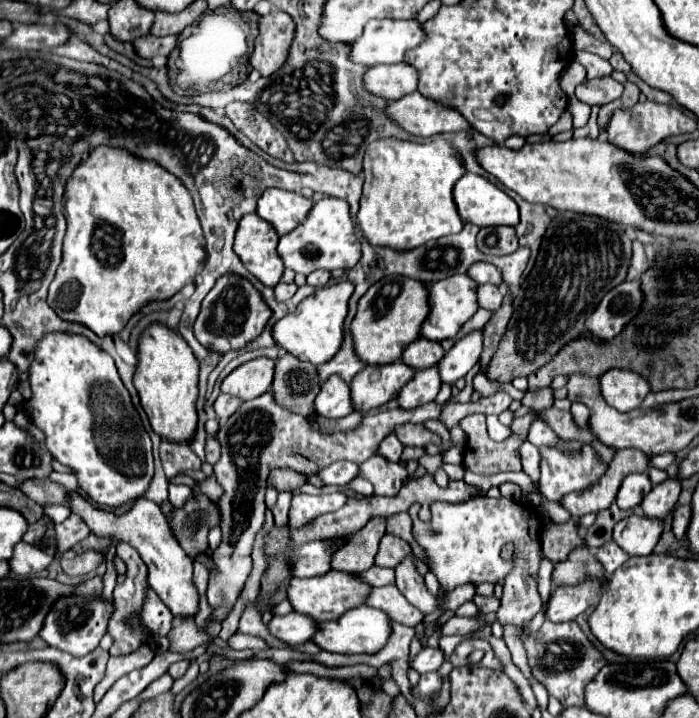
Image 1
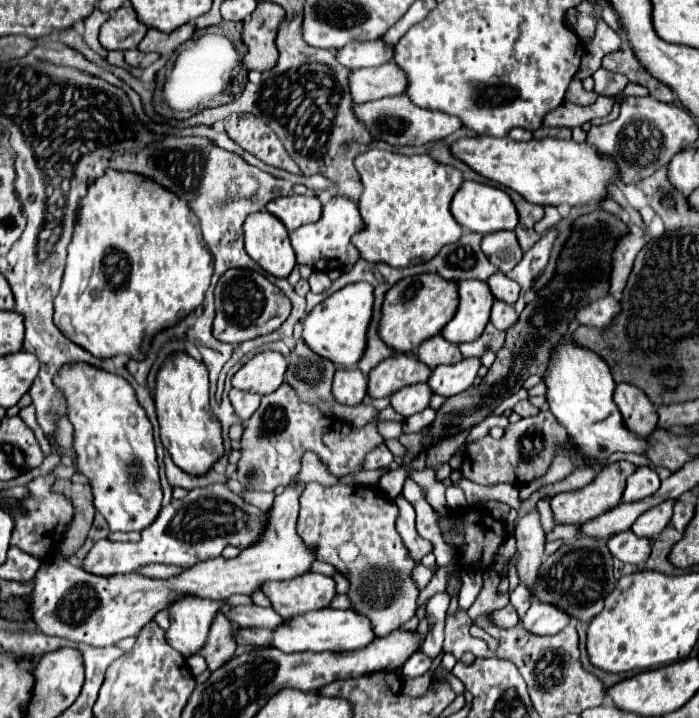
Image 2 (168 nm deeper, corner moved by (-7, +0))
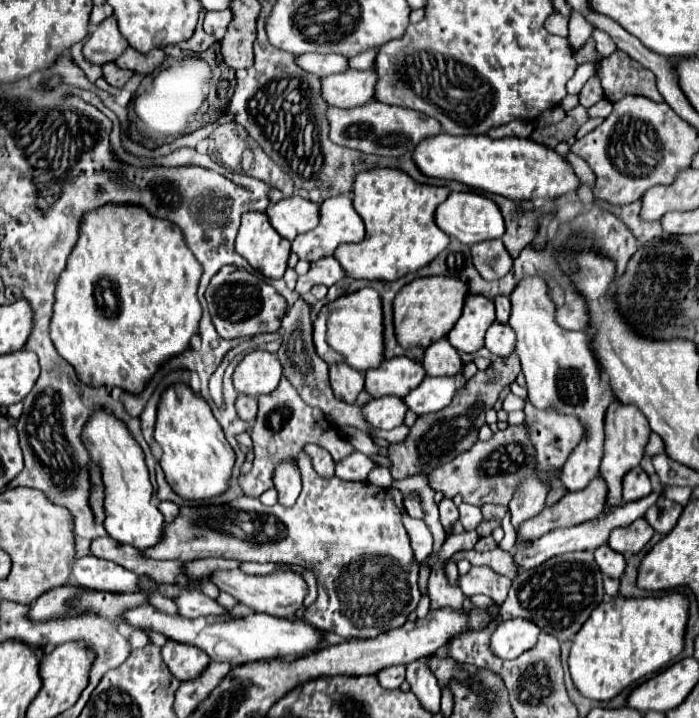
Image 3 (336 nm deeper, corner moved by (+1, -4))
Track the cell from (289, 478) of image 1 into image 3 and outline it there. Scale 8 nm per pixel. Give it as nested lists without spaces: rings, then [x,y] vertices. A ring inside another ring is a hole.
[[[307,445],[303,451],[311,457],[311,463],[313,463],[313,469],[315,469],[317,475],[323,475],[325,479],[335,475],[333,473],[335,471],[335,463],[333,463],[331,455],[323,447],[319,447],[319,445]]]

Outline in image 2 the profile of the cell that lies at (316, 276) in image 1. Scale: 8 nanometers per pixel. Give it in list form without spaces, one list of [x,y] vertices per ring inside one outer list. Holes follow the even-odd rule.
[[[313,271],[313,275],[309,277],[309,283],[311,283],[311,291],[313,293],[321,293],[321,291],[325,291],[331,285],[327,275],[321,273],[321,271]]]

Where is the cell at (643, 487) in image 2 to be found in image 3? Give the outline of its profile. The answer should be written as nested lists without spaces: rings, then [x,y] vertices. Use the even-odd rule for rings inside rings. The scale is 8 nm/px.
[[[631,469],[623,477],[623,501],[637,501],[651,493],[651,479],[643,469]]]

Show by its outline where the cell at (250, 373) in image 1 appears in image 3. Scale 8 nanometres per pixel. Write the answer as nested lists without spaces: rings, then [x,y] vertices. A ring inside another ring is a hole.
[[[261,349],[247,353],[233,373],[233,385],[237,393],[251,397],[271,393],[279,385],[279,379],[281,379],[281,363],[277,355]]]

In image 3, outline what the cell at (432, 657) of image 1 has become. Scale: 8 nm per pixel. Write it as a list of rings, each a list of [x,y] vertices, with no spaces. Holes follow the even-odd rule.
[[[393,665],[389,669],[383,669],[377,673],[379,683],[383,683],[383,687],[401,687],[401,683],[405,681],[405,665]]]

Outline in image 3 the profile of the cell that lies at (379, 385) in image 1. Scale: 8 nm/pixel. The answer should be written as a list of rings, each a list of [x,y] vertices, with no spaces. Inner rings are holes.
[[[393,357],[385,359],[379,367],[367,371],[365,391],[371,397],[381,397],[381,395],[405,397],[423,379],[425,371],[419,361],[413,361],[409,357]]]

